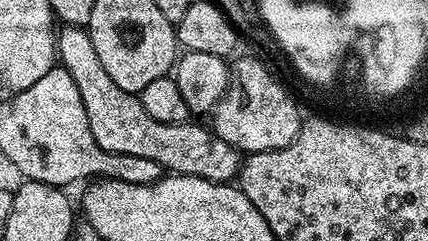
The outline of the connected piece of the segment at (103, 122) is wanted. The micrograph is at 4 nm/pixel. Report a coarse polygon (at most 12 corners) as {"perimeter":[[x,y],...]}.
{"perimeter":[[59,28],[95,143],[171,174],[237,178],[207,126],[160,123],[112,83],[85,28]]}

